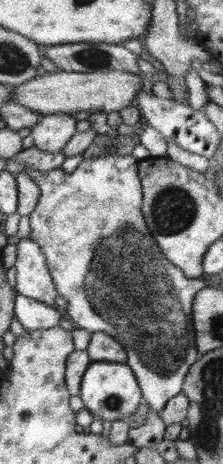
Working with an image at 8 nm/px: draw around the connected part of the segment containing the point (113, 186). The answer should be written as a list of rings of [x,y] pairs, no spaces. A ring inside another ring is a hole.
[[[112,152],[96,158],[83,159],[76,167],[76,170],[70,174],[66,174],[61,169],[61,166],[48,172],[40,172],[31,168],[31,166],[23,166],[23,170],[20,173],[26,173],[28,176],[31,176],[31,179],[39,186],[39,202],[36,203],[36,208],[28,214],[31,226],[28,238],[33,240],[42,249],[57,293],[66,298],[66,302],[68,302],[66,314],[74,321],[76,327],[78,324],[78,327],[91,334],[94,332],[104,332],[124,348],[127,354],[127,361],[125,363],[133,371],[134,377],[136,377],[144,402],[160,416],[167,400],[182,392],[183,383],[186,375],[188,375],[191,364],[194,364],[200,357],[196,349],[192,308],[193,298],[201,288],[204,288],[204,282],[202,280],[194,280],[194,278],[186,278],[183,270],[174,266],[163,255],[159,244],[154,240],[152,234],[150,234],[141,211],[143,190],[141,189],[138,165],[139,159],[134,154],[120,156]]]

